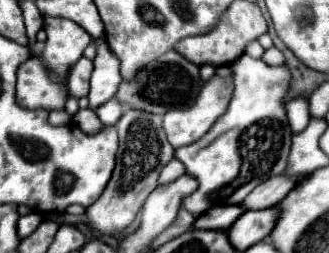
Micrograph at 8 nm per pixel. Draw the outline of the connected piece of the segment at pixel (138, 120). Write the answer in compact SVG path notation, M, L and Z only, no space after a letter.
M129 109L117 121L117 131L119 131L119 151L113 177L107 183L103 195L87 209L89 227L107 235L121 233L135 219L149 193L157 187L157 177L161 169L173 159L173 147L165 139L159 115Z

